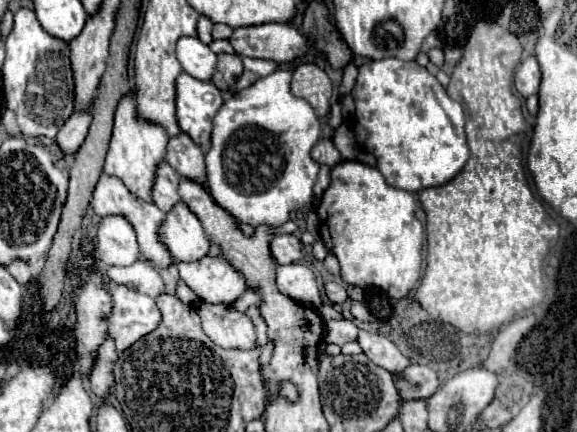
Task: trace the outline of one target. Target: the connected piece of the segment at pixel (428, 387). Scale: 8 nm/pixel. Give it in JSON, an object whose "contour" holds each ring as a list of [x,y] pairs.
{"contour":[[[408,365],[402,373],[396,375],[394,381],[402,401],[428,399],[432,393],[438,391],[436,373],[424,365]]]}

